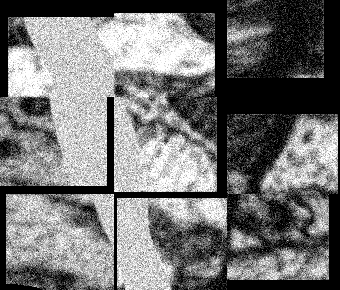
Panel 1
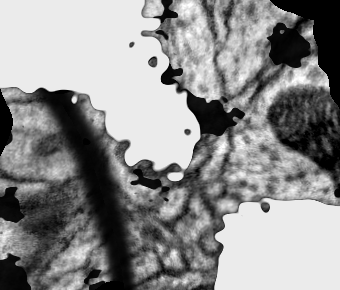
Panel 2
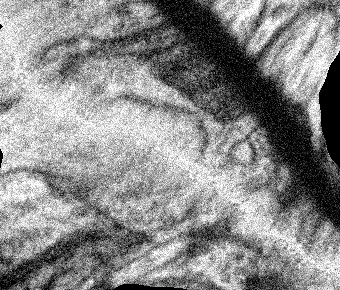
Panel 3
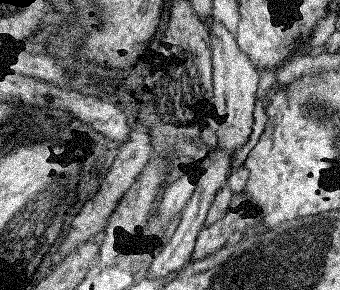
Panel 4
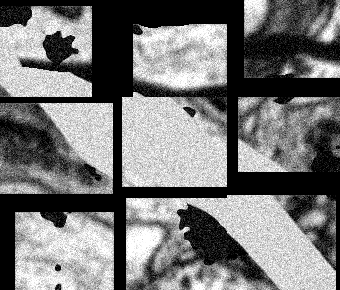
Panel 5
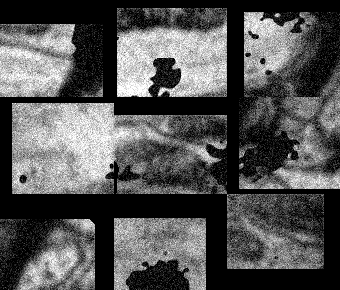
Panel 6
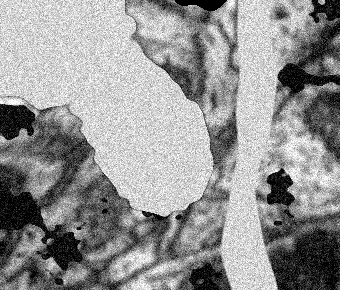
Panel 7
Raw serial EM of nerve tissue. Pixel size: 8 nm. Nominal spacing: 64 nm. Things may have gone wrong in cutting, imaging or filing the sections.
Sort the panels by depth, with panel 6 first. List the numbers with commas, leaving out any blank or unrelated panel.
6, 5, 1, 3, 2, 7, 4

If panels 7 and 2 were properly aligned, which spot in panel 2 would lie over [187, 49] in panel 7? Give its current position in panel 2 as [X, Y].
[174, 49]

